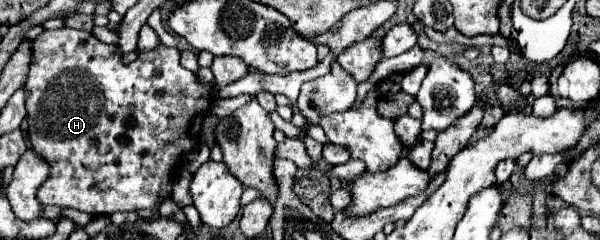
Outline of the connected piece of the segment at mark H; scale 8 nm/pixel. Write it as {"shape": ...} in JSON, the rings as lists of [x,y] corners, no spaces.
{"shape":[[[55,29],[45,31],[33,41],[33,65],[29,69],[29,77],[25,81],[27,89],[27,115],[29,115],[29,143],[31,147],[45,157],[51,163],[51,177],[39,187],[37,197],[43,205],[59,205],[59,207],[71,207],[77,211],[93,213],[93,215],[111,215],[115,211],[139,211],[139,209],[151,209],[155,211],[161,205],[161,189],[169,183],[173,183],[175,175],[175,163],[177,169],[185,163],[187,155],[199,147],[199,133],[201,123],[205,115],[209,115],[209,109],[213,105],[213,85],[199,81],[199,77],[179,63],[179,49],[171,49],[161,45],[161,49],[155,51],[139,51],[137,61],[125,65],[123,53],[117,49],[117,45],[107,45],[99,41],[93,33],[77,31],[77,29]]]}

